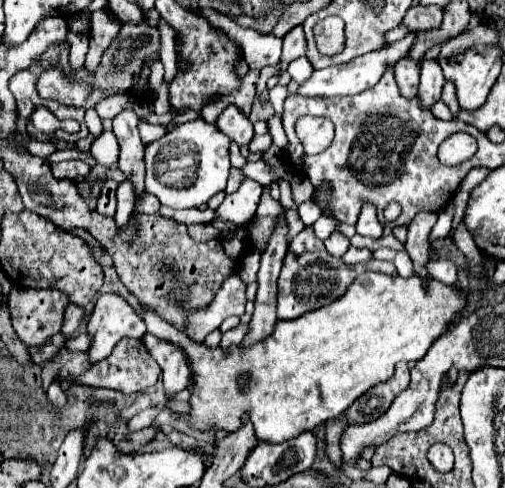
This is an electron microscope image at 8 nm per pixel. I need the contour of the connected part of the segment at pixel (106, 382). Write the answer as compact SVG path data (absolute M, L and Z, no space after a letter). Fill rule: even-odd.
M124 338L114 347L114 351L108 359L92 365L86 373L82 373L78 377L66 378L62 389L68 389L70 385L78 383L78 385L86 385L86 387L108 387L108 389L116 389L116 391L122 391L126 395L132 395L132 393L140 393L140 391L146 391L148 387L152 387L158 381L158 375L160 375L160 367L150 357L150 353L142 345L142 341Z

